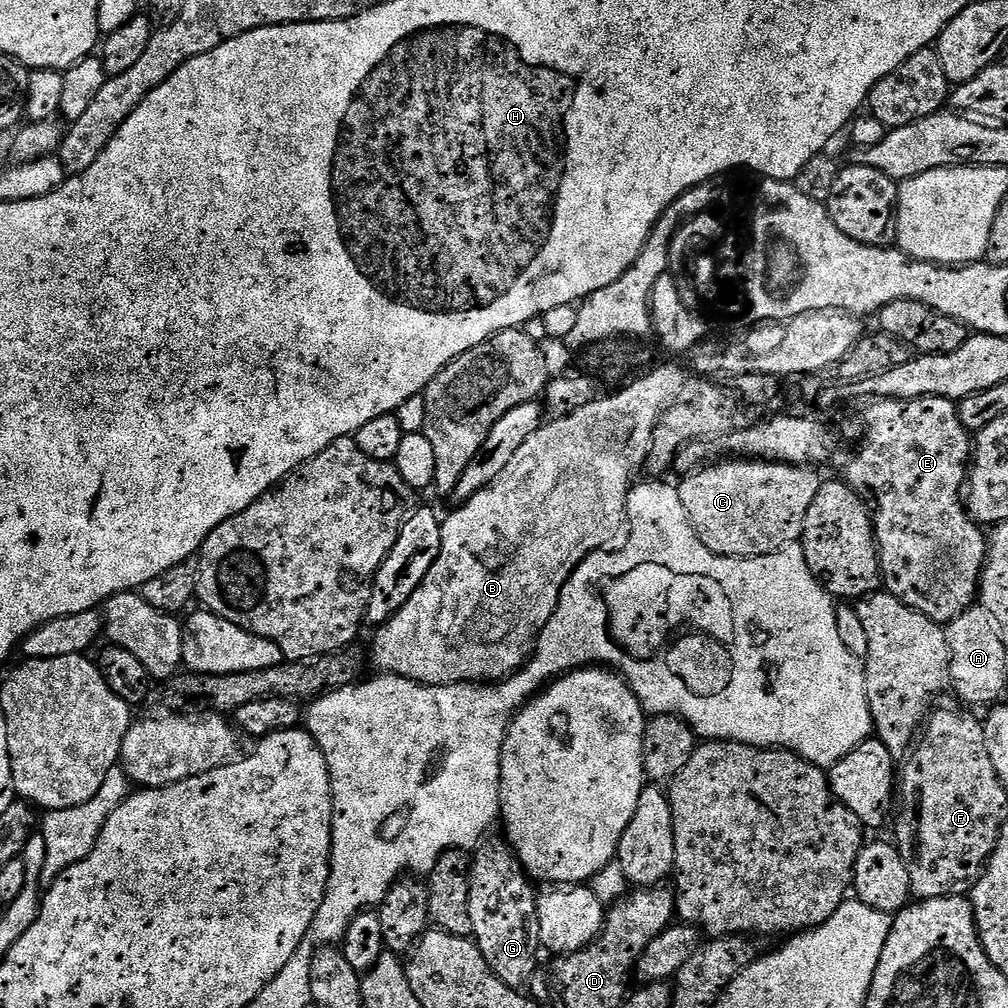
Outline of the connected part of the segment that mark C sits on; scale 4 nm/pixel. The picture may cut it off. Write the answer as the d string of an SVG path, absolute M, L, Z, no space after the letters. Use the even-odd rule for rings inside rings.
M724 458L721 464L709 463L707 466L701 466L694 472L687 473L683 477L684 481L679 481L680 497L682 498L682 506L686 506L686 514L690 518L690 522L694 526L694 530L698 534L698 538L702 542L702 546L706 546L716 556L765 556L766 554L774 554L778 550L782 550L786 546L797 543L803 537L804 527L806 526L806 514L810 511L810 506L814 502L814 497L818 495L822 483L822 476L819 476L817 469L812 466L801 466L798 464L778 464L774 460L754 460L751 458Z

